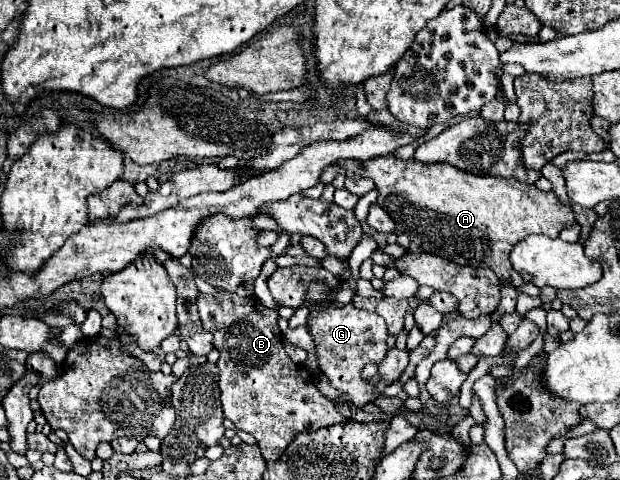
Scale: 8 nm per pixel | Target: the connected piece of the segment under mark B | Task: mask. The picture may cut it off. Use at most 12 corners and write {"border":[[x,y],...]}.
{"border":[[252,293],[196,299],[224,417],[274,463],[348,421]]}

